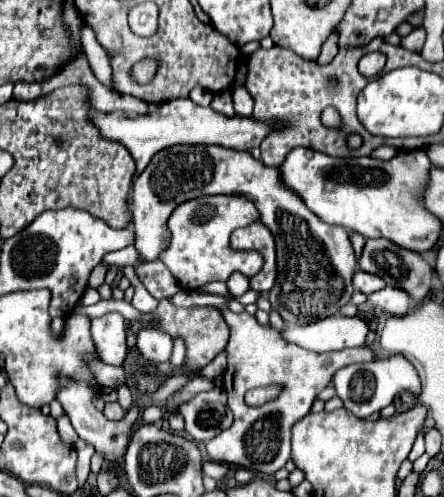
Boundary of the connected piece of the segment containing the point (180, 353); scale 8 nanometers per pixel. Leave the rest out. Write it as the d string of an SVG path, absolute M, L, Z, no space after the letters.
M177 336L177 338L175 338L173 356L171 356L171 364L173 364L173 366L181 366L181 364L185 362L185 356L187 356L187 354L185 354L185 350L187 350L187 348L185 348L183 338L181 338L181 336Z

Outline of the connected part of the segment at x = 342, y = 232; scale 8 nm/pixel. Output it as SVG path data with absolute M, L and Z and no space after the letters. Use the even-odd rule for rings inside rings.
M175 146L161 150L131 188L131 214L135 226L135 246L141 262L157 260L169 246L167 220L173 210L193 198L207 194L241 194L247 196L263 216L265 226L273 232L277 244L277 284L269 292L271 306L291 324L311 324L333 316L351 300L355 256L349 232L341 226L323 222L313 214L303 198L289 190L279 168L269 168L249 152L223 146Z

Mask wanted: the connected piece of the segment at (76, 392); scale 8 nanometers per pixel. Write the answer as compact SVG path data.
M61 382L61 384L65 384L65 386L63 386L61 392L57 394L57 400L63 404L65 414L71 418L71 424L73 424L75 432L79 434L79 438L85 440L89 446L93 446L95 452L103 456L105 464L107 464L111 470L119 470L121 460L123 460L125 450L127 450L127 444L129 444L129 438L131 438L133 424L135 424L135 420L137 420L137 416L139 416L139 410L137 410L137 408L131 408L131 410L125 414L125 418L113 422L113 420L107 420L107 418L103 416L103 412L99 412L99 410L91 404L95 392L93 392L87 384L75 384L75 382Z

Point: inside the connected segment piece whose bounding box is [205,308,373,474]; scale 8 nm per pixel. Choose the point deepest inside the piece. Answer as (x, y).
(259, 439)

